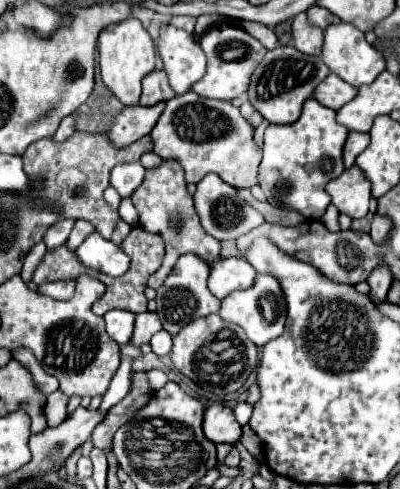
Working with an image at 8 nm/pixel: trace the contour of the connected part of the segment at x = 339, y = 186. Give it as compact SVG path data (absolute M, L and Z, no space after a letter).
M357 166L345 170L339 178L331 180L327 184L327 192L331 194L333 204L341 214L347 214L349 218L367 216L371 200L371 182Z

